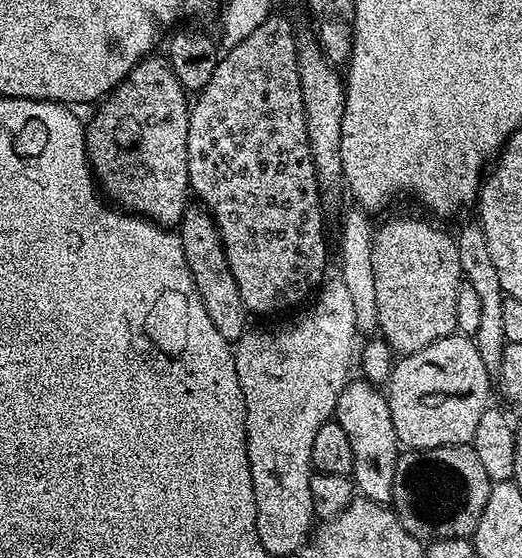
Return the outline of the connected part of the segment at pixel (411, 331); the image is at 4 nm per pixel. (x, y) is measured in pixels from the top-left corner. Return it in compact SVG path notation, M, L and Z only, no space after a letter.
M397 217L376 226L373 234L371 263L375 271L375 307L377 328L380 336L397 355L408 355L423 351L431 343L457 333L455 303L463 284L457 237L444 233L429 221L417 217Z

